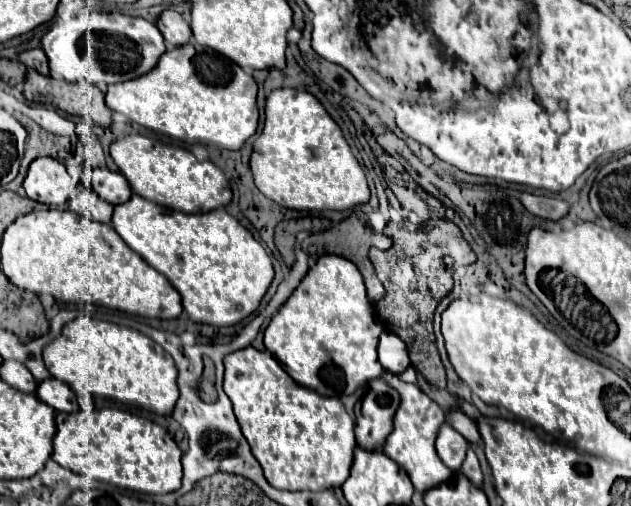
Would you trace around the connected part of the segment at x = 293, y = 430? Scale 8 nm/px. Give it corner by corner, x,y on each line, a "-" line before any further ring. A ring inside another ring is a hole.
253,346
237,350
225,356
225,392
233,404
233,412
241,426
243,436
247,438
253,456
259,460
267,482
277,490
333,490
339,488
351,470
353,450
355,450
355,434
353,420
345,412
345,406
339,398
327,398
299,386
269,352
259,352

